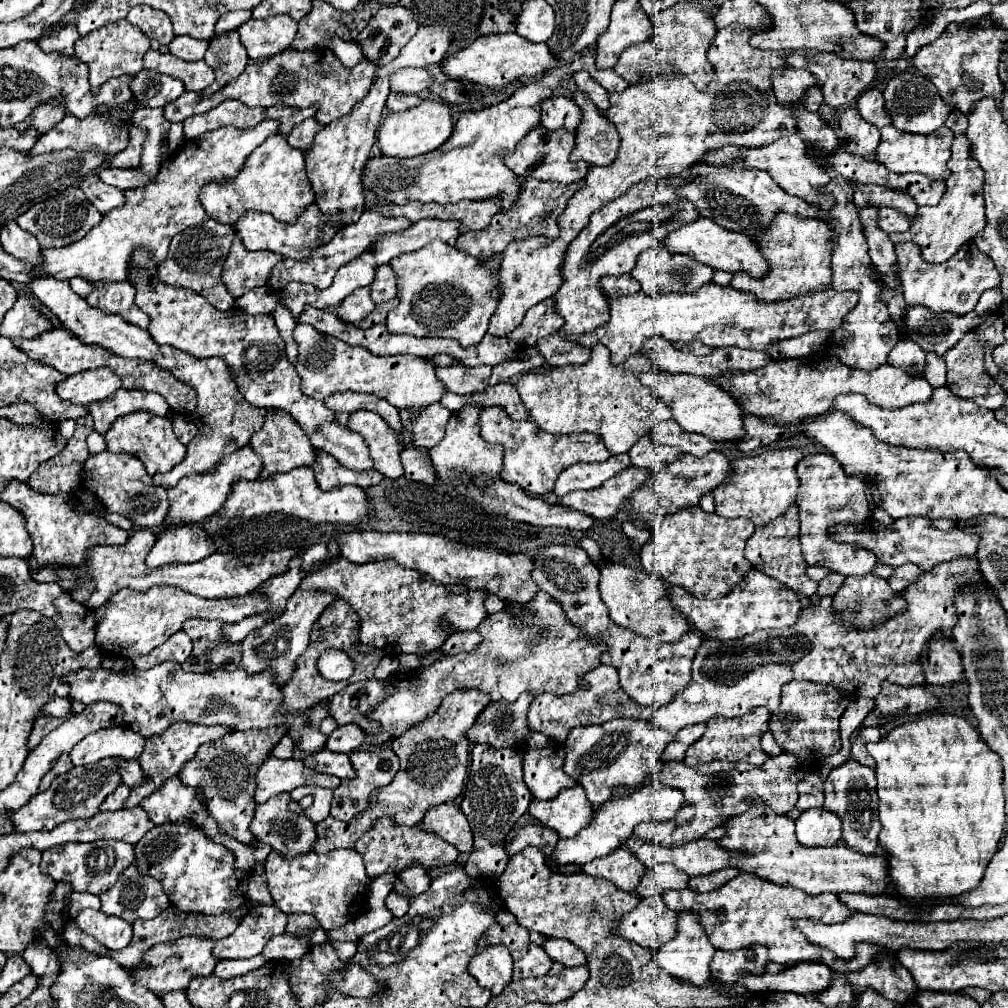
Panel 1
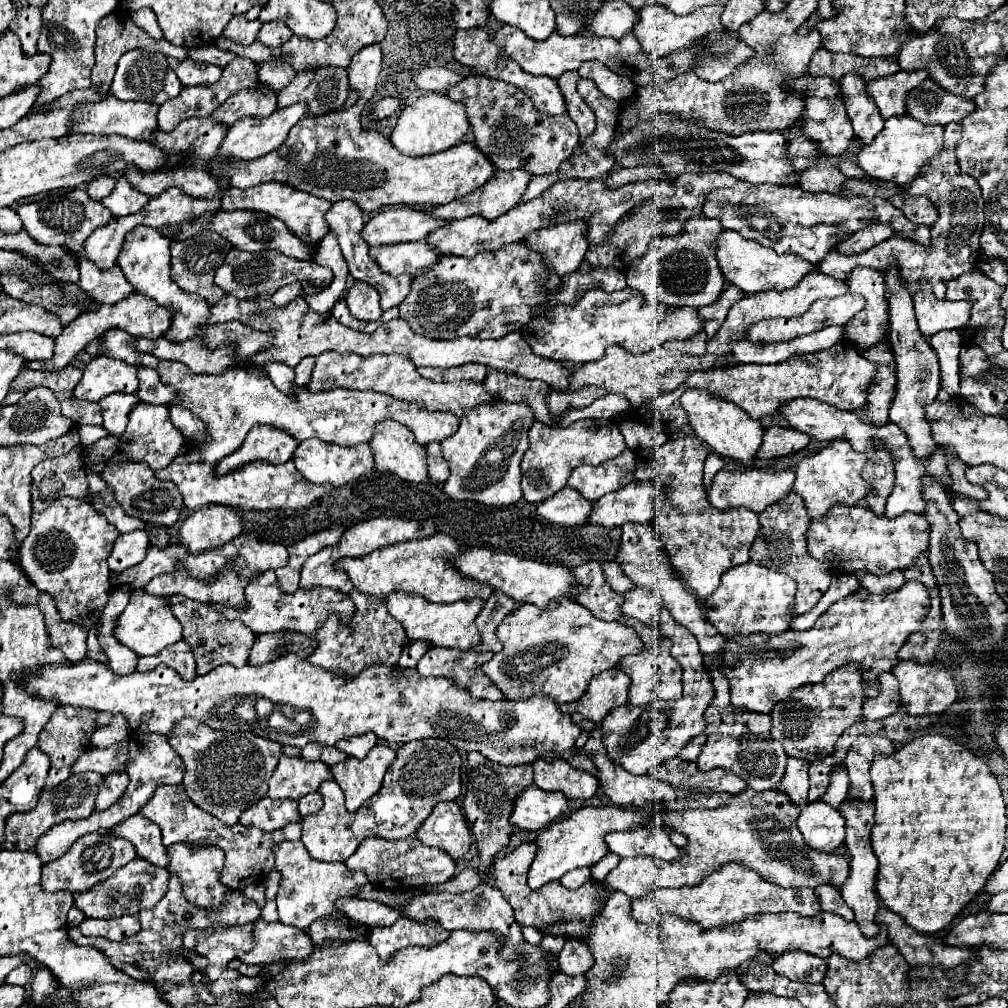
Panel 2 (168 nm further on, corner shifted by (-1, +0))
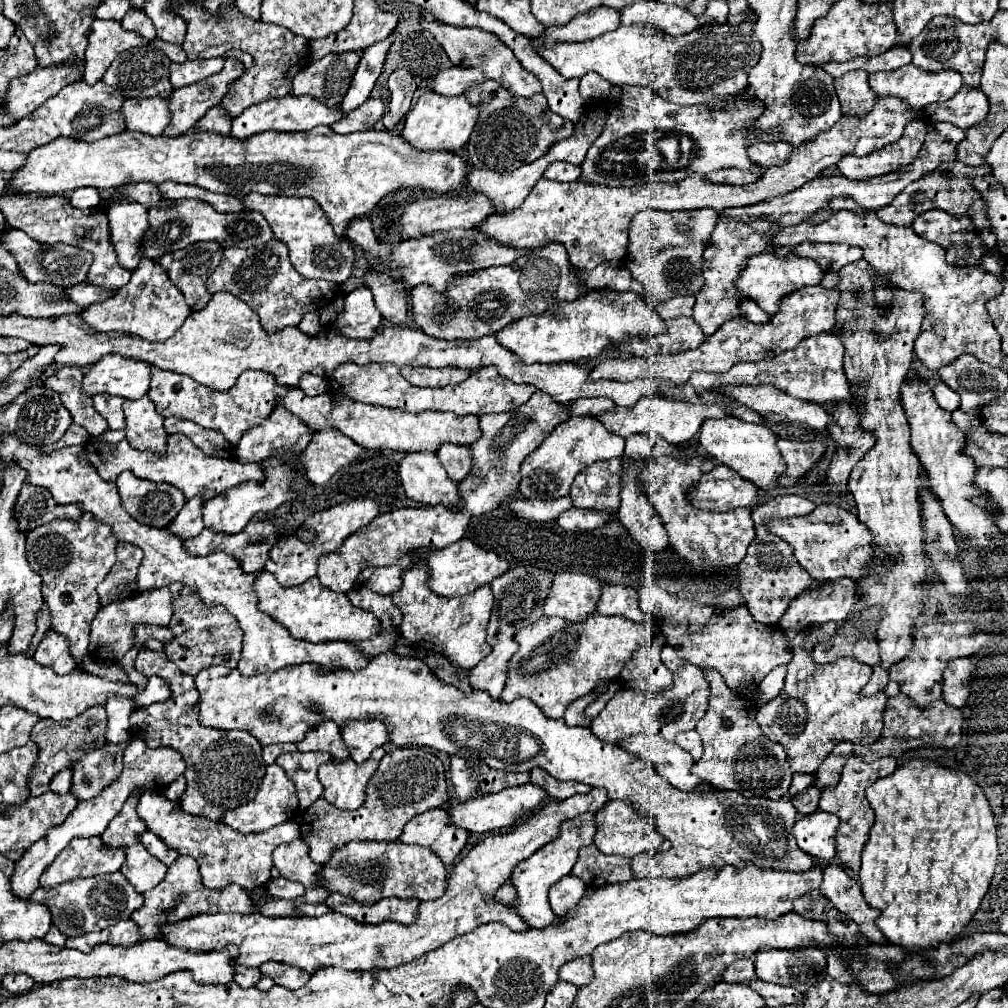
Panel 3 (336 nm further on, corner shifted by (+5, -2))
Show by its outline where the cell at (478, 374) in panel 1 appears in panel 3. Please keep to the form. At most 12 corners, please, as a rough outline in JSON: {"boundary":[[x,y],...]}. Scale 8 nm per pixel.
{"boundary":[[407,366],[401,374],[413,386],[441,388],[469,378],[461,368]]}

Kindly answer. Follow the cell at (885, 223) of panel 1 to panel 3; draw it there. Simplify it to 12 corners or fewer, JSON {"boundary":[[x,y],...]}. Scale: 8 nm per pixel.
{"boundary":[[801,244],[797,256],[813,258],[835,272],[863,258],[863,250],[843,244]]}

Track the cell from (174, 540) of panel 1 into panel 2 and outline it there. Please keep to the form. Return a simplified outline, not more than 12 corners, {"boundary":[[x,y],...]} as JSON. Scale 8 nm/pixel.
{"boundary":[[209,504],[181,524],[181,542],[197,554],[231,542],[239,510]]}

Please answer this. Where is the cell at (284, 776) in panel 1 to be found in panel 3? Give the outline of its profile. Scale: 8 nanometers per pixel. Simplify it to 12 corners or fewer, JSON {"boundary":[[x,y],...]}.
{"boundary":[[289,752],[277,764],[295,784],[301,810],[323,794],[317,768],[327,752]]}

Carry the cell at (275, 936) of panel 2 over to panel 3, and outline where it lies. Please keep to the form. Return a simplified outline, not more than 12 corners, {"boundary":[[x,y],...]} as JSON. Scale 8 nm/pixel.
{"boundary":[[265,962],[263,976],[289,990],[301,988],[311,976],[285,962]]}

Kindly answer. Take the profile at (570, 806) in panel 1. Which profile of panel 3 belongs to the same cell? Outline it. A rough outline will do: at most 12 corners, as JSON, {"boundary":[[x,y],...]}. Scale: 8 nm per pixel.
{"boundary":[[529,782],[449,806],[469,832],[513,826],[539,810],[547,792]]}

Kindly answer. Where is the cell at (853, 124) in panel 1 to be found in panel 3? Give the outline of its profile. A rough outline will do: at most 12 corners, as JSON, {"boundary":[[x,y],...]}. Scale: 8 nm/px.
{"boundary":[[853,70],[835,80],[843,116],[863,118],[877,96],[867,72]]}

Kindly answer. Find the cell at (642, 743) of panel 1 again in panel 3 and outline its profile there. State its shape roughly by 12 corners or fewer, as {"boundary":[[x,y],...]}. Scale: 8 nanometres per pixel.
{"boundary":[[661,658],[673,672],[663,696],[619,690],[591,722],[597,738],[651,732],[675,740],[707,710],[701,668]]}

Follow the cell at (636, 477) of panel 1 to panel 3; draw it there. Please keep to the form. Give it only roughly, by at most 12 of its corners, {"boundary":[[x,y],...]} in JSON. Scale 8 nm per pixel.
{"boundary":[[569,496],[559,500],[511,500],[519,518],[553,522],[573,506]]}

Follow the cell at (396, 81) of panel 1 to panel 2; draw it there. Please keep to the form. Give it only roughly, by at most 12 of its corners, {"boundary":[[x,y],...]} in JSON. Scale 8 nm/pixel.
{"boundary":[[423,68],[413,74],[415,86],[447,92],[463,76],[449,68]]}

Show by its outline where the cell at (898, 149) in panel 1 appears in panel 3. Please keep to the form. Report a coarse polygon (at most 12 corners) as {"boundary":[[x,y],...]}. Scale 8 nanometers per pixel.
{"boundary":[[909,122],[895,144],[869,156],[845,156],[837,168],[867,180],[909,166],[925,142],[923,122]]}

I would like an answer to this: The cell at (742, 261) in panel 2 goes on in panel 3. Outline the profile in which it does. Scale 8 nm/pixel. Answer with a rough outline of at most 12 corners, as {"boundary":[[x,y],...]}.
{"boundary":[[775,252],[747,258],[735,288],[767,314],[823,270],[811,258]]}

